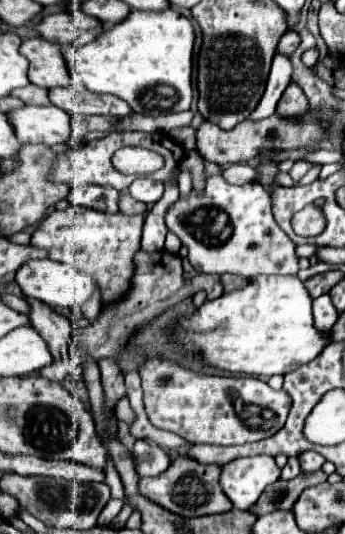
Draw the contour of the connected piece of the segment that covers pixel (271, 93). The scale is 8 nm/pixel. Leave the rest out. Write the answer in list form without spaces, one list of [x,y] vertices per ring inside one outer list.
[[[276,52],[274,60],[272,60],[268,82],[266,82],[266,92],[264,92],[264,96],[262,96],[260,104],[256,106],[250,120],[262,120],[262,118],[272,116],[276,112],[276,104],[278,104],[282,92],[286,90],[286,86],[290,84],[290,80],[292,80],[290,56],[284,56],[284,54]]]

